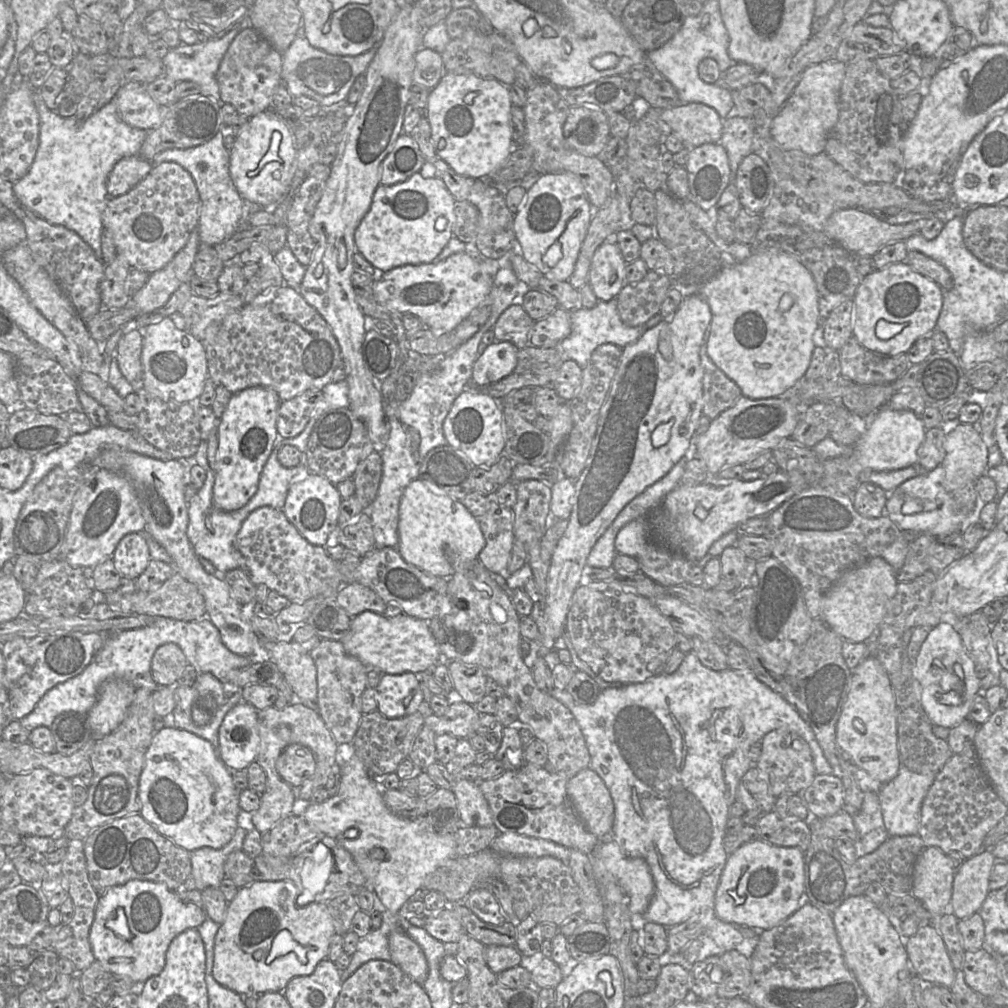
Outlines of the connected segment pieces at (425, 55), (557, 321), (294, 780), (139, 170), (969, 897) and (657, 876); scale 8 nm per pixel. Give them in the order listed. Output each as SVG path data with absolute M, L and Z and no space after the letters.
M422 47L417 51L414 59L413 82L428 89L434 88L447 72L442 56L434 50Z
M558 307L550 315L535 321L529 345L538 348L556 348L571 332L570 313Z
M291 744L277 759L276 769L284 781L293 788L299 789L315 773L315 756L308 747Z
M140 155L120 159L107 178L108 196L117 197L126 194L150 172L152 167L153 163Z
M982 848L967 858L954 875L951 906L959 920L980 910L989 893L990 873L997 861L991 850Z
M566 631L562 635L562 640L570 653L573 666L577 670L588 674L598 684L601 692L597 700L591 705L577 703L566 690L559 690L558 688L554 688L551 691L551 696L563 703L574 715L590 753L590 764L587 768L594 770L601 777L610 792L614 802L614 824L611 837L628 855L642 857L648 863L653 874L655 892L640 920L642 922L658 923L666 928L680 923L697 923L703 928L703 932L705 931L712 937L715 943L724 951L742 949L746 945L747 939L735 925L722 921L717 917L714 905L715 893L729 856L723 848L726 822L729 818L728 811L733 802L736 801L736 791L742 776L753 766L749 757L751 745L756 741L762 740L772 730L787 729L801 736L810 746L816 774L833 774L834 770L825 758L812 728L780 694L762 683L751 669L734 670L727 668L722 671L715 671L705 667L694 652L690 652L685 655L684 660L674 673L667 674L661 672L641 683L622 684L606 682L579 658Z

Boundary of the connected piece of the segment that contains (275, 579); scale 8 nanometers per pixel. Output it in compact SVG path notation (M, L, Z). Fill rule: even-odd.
M263 506L252 511L243 522L236 535L233 558L250 580L255 584L265 584L270 590L275 590L285 596L290 602L302 602L313 596L322 594L331 587L342 587L345 576L339 571L339 562L330 558L323 546L309 543L292 525L283 510Z

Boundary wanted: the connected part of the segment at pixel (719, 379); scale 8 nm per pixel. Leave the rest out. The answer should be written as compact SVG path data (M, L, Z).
M709 329L706 330L700 348L703 369L703 415L713 420L732 407L742 396L741 389L728 378L710 359L707 353Z

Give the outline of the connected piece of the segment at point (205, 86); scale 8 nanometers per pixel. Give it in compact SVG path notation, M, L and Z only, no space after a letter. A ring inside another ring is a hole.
M250 19L248 21L241 20L240 23L226 35L221 38L210 38L208 41L197 42L192 45L182 44L175 48L170 48L166 56L162 59L167 79L179 81L192 81L197 83L201 88L201 94L220 101L220 89L217 82L217 72L221 60L227 52L230 44L236 35L243 29L251 27Z

